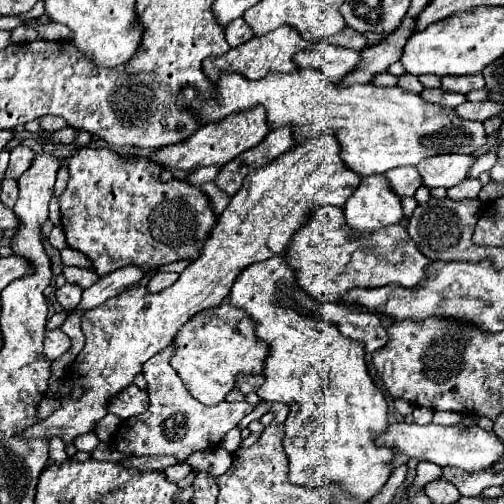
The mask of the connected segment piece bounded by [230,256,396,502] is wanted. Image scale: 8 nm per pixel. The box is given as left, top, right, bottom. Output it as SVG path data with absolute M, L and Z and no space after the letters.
M274 256L268 262L252 264L248 266L248 270L240 272L240 278L236 278L230 292L230 302L258 322L256 336L260 336L260 340L270 346L270 356L264 370L266 380L260 386L258 396L266 402L282 402L290 408L290 414L284 422L286 436L282 442L290 460L288 480L290 484L306 488L338 484L356 500L370 502L390 478L392 462L396 458L396 450L376 444L376 438L388 428L386 398L368 374L368 368L364 364L364 346L360 346L360 342L344 338L332 322L316 322L314 318L302 318L298 312L280 308L276 300L278 280L288 286L296 286L294 270L288 266L284 256Z

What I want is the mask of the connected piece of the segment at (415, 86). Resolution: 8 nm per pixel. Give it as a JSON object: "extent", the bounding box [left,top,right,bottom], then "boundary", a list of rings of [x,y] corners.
{"extent":[398,74,424,94],"boundary":[[[404,74],[404,76],[400,76],[398,86],[404,88],[404,90],[408,90],[408,92],[414,92],[414,94],[420,94],[420,92],[424,90],[424,86],[422,86],[422,84],[418,82],[418,78],[412,76],[412,74]]]}

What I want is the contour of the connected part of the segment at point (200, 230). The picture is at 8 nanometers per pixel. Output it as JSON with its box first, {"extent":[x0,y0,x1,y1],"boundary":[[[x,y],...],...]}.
{"extent":[60,148,216,276],"boundary":[[[82,148],[66,162],[70,170],[70,180],[68,188],[60,196],[62,226],[66,232],[68,246],[86,254],[92,260],[92,266],[98,276],[106,276],[130,264],[150,272],[152,268],[162,264],[170,264],[184,258],[198,258],[202,242],[208,238],[216,224],[208,198],[200,188],[180,180],[160,182],[160,166],[144,158],[126,162],[108,148]]]}

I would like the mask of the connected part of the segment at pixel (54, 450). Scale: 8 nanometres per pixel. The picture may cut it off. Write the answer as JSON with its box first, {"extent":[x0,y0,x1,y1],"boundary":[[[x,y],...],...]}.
{"extent":[48,436,68,464],"boundary":[[[54,436],[54,438],[52,438],[52,442],[50,442],[50,458],[48,458],[48,464],[62,462],[62,460],[66,460],[66,458],[68,458],[64,450],[60,452],[60,444],[62,444],[62,446],[66,446],[66,442],[64,442],[60,436]]]}

